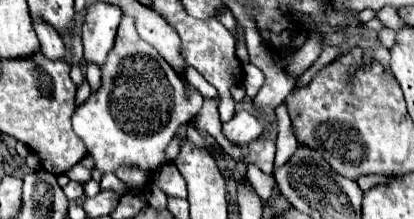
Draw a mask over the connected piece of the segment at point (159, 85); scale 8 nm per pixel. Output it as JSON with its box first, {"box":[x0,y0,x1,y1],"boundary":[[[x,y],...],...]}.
{"box":[72,16,202,174],"boundary":[[[124,16],[118,32],[116,32],[116,42],[112,50],[108,52],[108,60],[102,66],[102,82],[98,92],[92,92],[90,98],[80,104],[72,116],[72,128],[78,138],[84,140],[90,156],[94,158],[94,168],[102,174],[116,172],[120,166],[134,166],[140,168],[146,174],[156,172],[166,158],[166,148],[174,134],[180,130],[180,126],[188,124],[192,116],[196,116],[202,108],[202,94],[190,84],[180,78],[180,74],[148,44],[142,40],[136,32],[136,20],[132,16]]]}

